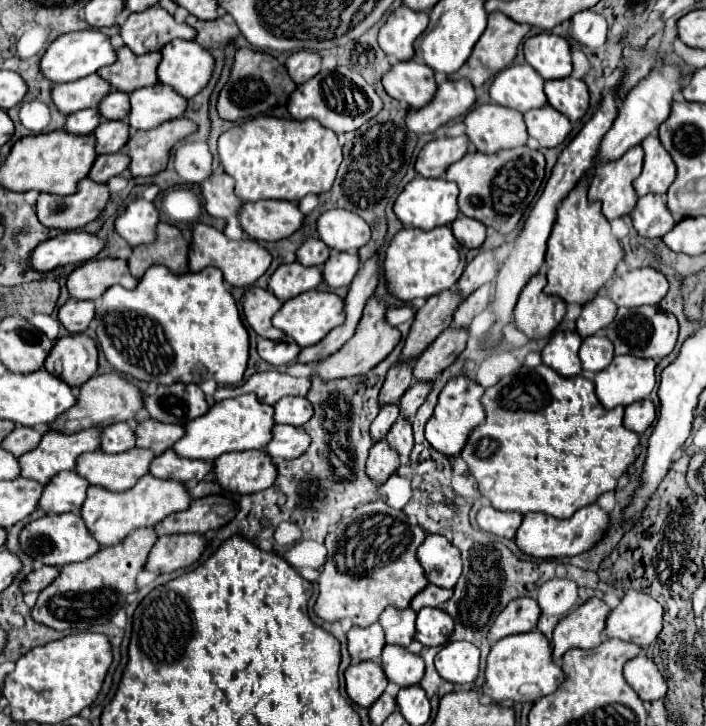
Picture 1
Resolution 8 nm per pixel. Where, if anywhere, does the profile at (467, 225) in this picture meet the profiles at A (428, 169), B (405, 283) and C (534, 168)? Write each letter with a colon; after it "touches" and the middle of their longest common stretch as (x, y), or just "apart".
A: apart
B: touches (456, 239)
C: touches (473, 217)

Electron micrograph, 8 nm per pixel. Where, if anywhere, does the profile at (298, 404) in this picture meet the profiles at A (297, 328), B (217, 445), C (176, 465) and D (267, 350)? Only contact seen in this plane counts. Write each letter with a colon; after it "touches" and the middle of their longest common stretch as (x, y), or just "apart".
A: apart
B: touches (273, 414)
C: apart
D: apart

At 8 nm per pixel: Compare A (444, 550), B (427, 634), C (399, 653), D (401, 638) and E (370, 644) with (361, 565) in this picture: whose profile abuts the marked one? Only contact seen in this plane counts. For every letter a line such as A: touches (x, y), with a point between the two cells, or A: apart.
A: touches (425, 572)
B: touches (428, 606)
C: apart
D: touches (396, 607)
E: touches (363, 627)

